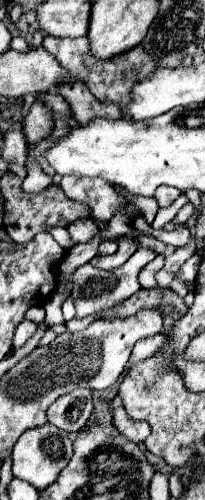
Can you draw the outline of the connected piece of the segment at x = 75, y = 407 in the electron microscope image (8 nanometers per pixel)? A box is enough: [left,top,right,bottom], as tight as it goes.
[47,388,93,432]

